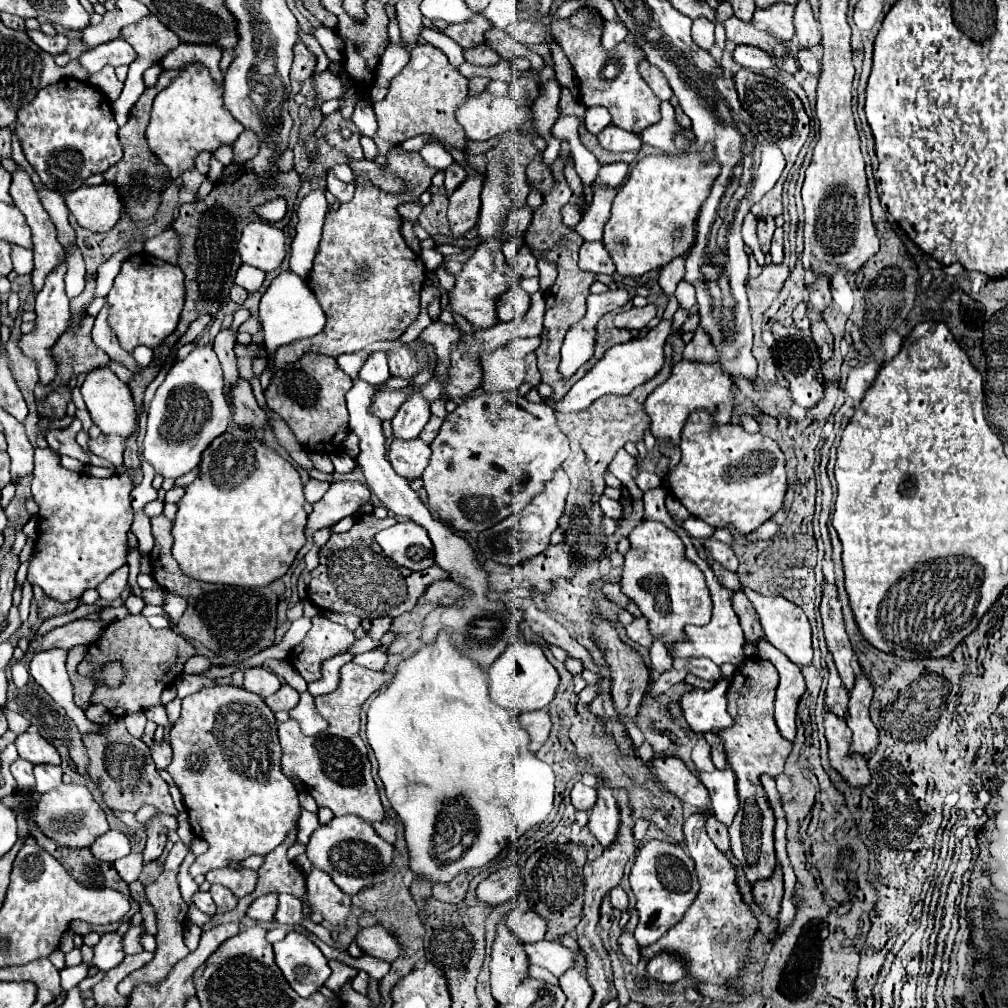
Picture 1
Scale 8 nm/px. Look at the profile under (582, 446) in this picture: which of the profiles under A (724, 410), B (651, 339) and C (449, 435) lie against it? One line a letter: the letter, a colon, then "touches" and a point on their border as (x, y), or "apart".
A: touches (651, 393)
B: touches (620, 395)
C: touches (564, 434)

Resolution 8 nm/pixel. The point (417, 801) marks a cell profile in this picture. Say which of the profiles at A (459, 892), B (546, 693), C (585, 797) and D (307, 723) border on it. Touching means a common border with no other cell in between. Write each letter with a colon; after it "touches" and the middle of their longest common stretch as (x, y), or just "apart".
A: touches (449, 880)
B: touches (495, 702)
C: apart
D: apart

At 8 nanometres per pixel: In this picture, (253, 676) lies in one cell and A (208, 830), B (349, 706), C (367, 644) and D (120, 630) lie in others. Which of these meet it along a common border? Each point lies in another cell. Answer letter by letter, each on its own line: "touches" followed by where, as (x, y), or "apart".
A: touches (253, 693)
B: apart
C: apart
D: apart

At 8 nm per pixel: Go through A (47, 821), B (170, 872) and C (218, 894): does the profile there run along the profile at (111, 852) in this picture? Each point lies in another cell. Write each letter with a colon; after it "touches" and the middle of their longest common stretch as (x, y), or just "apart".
A: touches (99, 836)
B: apart
C: apart

